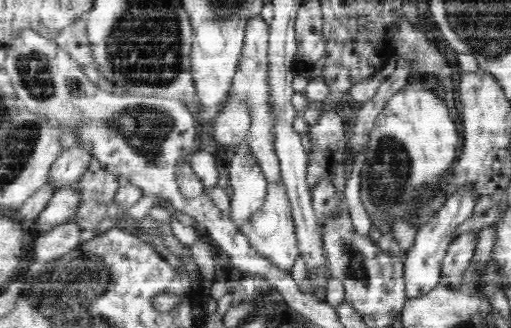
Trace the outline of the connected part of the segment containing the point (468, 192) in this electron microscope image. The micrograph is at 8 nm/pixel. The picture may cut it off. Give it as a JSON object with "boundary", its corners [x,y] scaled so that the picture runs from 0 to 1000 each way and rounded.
{"boundary":[[[910,555],[896,573],[869,582],[869,595],[871,607],[865,628],[818,695],[814,738],[789,793],[793,896],[798,909],[830,899],[857,863],[861,851],[861,808],[867,805],[873,759],[885,735],[883,713],[900,680],[926,655],[928,631],[941,601],[928,555]]]}

